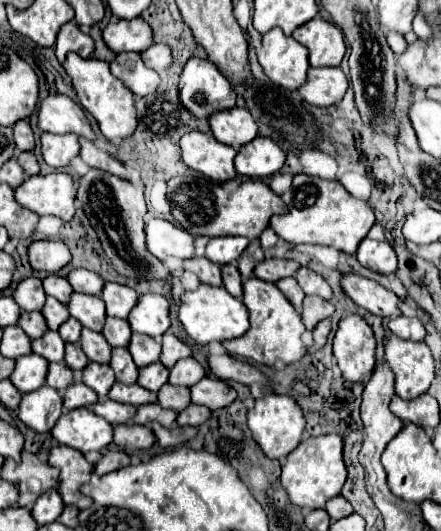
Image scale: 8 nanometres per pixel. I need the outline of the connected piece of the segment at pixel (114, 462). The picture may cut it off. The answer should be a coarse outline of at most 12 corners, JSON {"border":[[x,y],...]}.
{"border":[[103,450],[95,474],[129,466],[129,456],[121,450]]}

